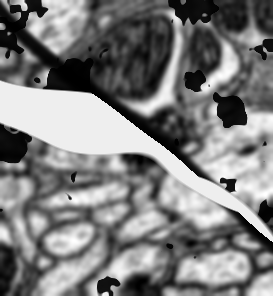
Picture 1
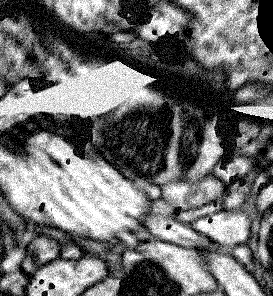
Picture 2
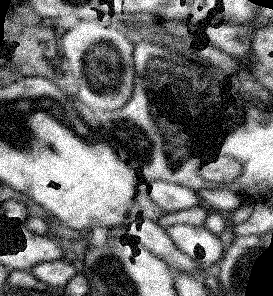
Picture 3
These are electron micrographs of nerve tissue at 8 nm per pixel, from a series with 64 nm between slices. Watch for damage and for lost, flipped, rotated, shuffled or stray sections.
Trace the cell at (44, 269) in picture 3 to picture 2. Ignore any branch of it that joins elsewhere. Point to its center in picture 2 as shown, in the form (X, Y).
(107, 291)

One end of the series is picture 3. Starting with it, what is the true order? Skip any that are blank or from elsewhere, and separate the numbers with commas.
3, 2, 1

